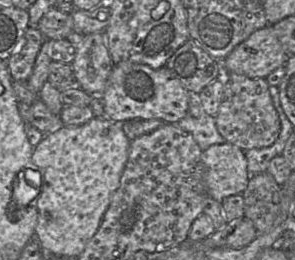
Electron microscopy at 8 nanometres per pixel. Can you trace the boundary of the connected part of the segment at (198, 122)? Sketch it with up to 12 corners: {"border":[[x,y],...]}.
{"border":[[189,92],[187,115],[176,124],[202,151],[226,143],[199,93]]}

